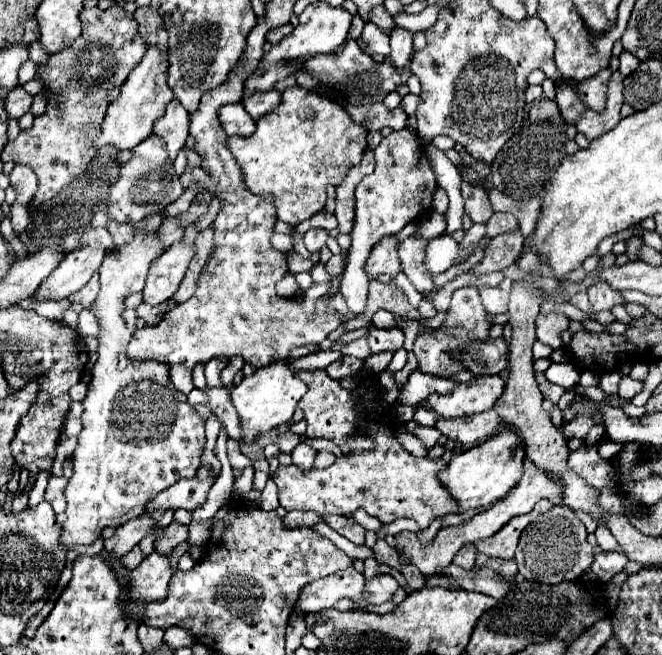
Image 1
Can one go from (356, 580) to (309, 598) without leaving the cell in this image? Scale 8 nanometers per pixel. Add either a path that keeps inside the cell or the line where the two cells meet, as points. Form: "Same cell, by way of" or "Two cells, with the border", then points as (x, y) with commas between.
Same cell, by way of (355, 585), (324, 600)

